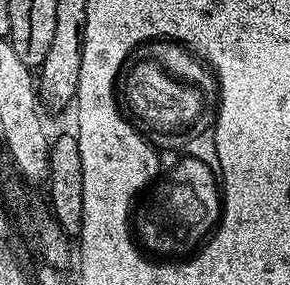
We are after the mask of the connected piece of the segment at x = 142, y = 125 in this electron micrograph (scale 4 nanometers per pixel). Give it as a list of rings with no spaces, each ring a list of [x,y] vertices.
[[[137,38],[137,42],[125,50],[125,58],[117,62],[117,74],[113,74],[113,82],[109,82],[109,94],[113,94],[113,110],[117,110],[117,118],[121,118],[125,126],[134,126],[161,152],[167,152],[169,138],[173,136],[173,124],[179,140],[191,140],[197,144],[206,133],[206,144],[209,148],[216,147],[221,114],[225,110],[225,78],[221,78],[221,69],[209,72],[211,80],[213,74],[217,76],[217,84],[213,90],[207,90],[185,76],[175,76],[159,58],[139,50],[139,42],[143,40],[145,38]]]

